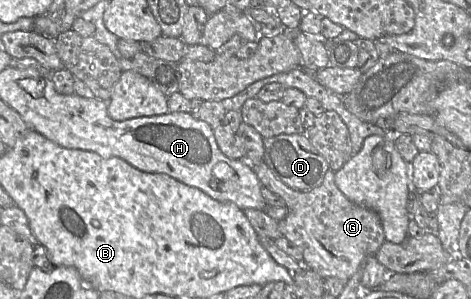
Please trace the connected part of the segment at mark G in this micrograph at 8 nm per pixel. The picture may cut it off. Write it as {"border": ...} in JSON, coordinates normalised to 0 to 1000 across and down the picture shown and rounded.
{"border":[[[563,542],[535,555],[535,562],[556,619],[605,672],[609,719],[590,746],[599,786],[641,833],[643,866],[654,896],[686,933],[713,926],[737,943],[766,896],[777,863],[783,853],[794,853],[817,813],[815,769],[805,716],[790,699],[743,672],[711,612],[711,572],[699,565],[677,625],[660,639],[633,639],[592,602]]]}

